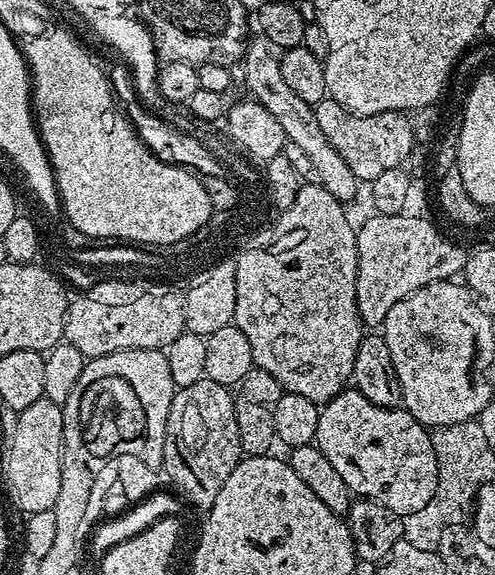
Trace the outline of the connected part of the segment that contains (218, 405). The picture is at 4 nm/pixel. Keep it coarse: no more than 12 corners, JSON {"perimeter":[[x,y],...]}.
{"perimeter":[[176,389],[162,472],[202,511],[241,460],[236,398]]}

